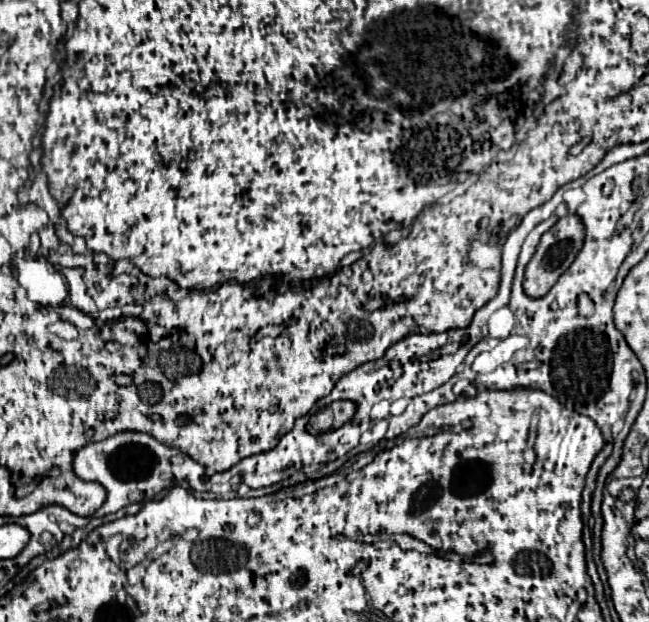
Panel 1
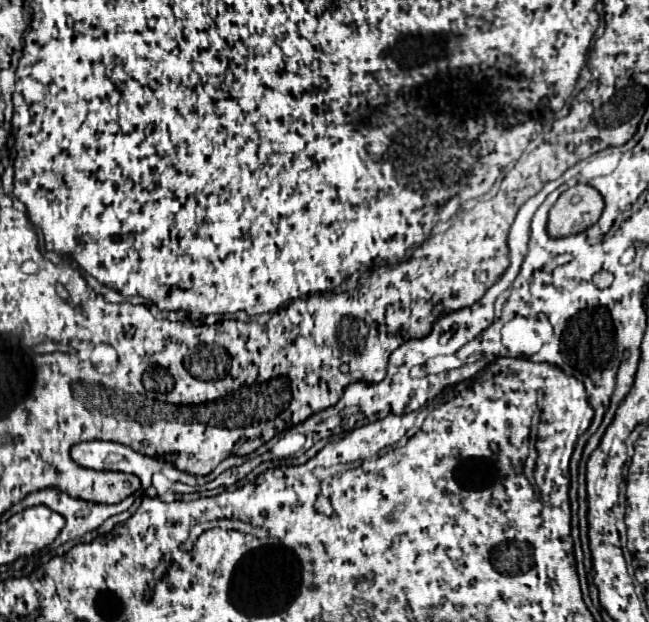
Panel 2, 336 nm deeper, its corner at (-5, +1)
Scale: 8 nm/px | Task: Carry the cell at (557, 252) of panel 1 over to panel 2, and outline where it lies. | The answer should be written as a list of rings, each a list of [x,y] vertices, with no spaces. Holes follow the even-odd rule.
[[[590,184],[570,186],[550,208],[548,232],[554,238],[578,234],[596,224],[602,210],[604,198],[596,188],[592,188]]]

